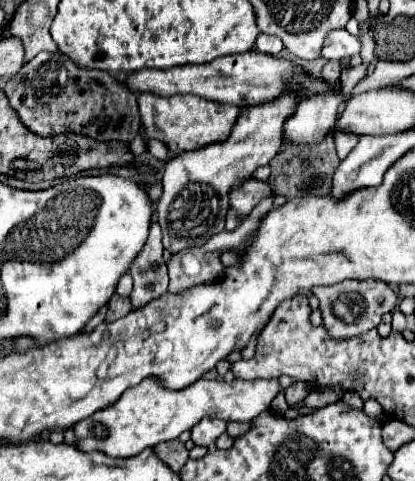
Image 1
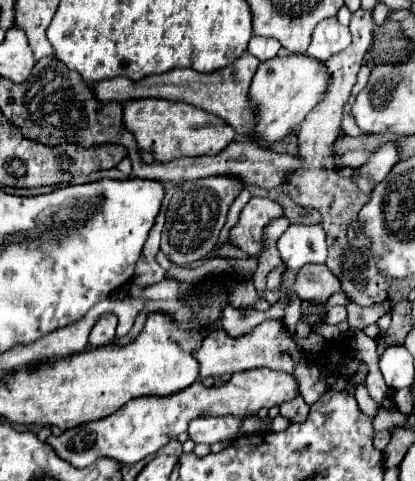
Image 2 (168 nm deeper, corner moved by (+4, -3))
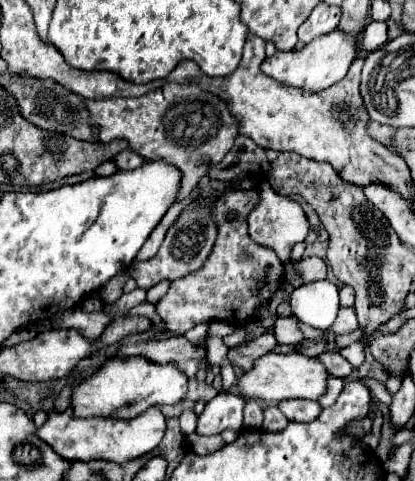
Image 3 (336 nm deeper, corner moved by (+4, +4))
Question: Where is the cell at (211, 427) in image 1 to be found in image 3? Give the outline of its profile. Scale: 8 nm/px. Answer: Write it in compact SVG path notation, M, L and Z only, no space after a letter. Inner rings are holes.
M221 392L213 400L205 404L205 410L199 414L197 420L197 434L213 436L221 434L223 430L241 430L243 428L243 408L245 398L231 392Z

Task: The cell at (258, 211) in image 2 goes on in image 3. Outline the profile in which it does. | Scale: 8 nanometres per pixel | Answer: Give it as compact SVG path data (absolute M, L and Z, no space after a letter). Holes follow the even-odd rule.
M265 182L259 184L259 190L261 190L261 202L255 206L251 216L247 218L247 222L249 222L249 236L257 244L273 248L283 262L289 262L291 248L297 242L303 242L307 238L307 234L309 234L309 222L305 218L305 212L303 212L303 208L295 200L291 200L287 196L281 196L281 194L275 194L269 188L269 184L265 184Z

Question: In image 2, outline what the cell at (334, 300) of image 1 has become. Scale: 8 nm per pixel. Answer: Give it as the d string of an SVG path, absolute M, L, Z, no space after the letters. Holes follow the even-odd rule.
M337 305L337 307L329 307L327 309L327 315L323 319L327 325L339 325L343 321L347 321L347 309L343 305Z

